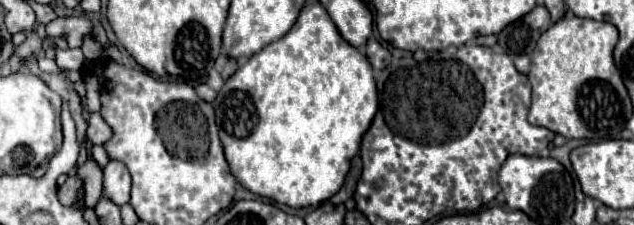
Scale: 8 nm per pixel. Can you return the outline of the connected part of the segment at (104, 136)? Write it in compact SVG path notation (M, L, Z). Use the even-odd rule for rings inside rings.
M93 113L89 119L87 139L91 139L95 145L105 145L113 137L113 129L105 123L105 119L99 113Z

